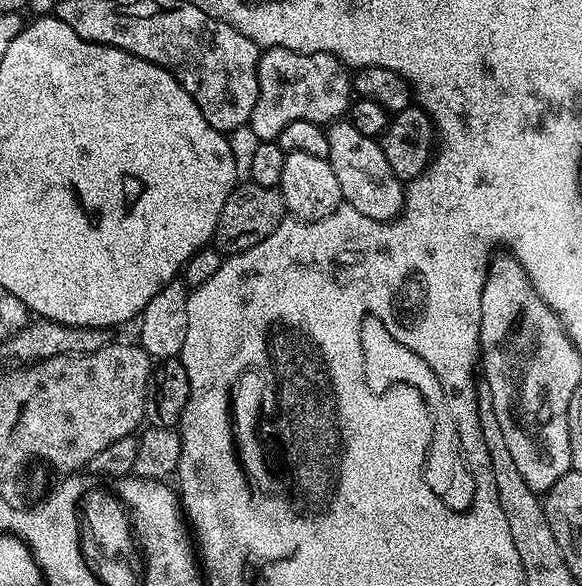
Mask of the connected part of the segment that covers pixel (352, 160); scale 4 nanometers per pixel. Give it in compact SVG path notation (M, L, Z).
M346 118L326 124L325 130L329 137L329 153L327 164L337 176L337 185L341 185L343 203L357 209L371 220L389 223L403 210L404 184L389 169L389 161L385 161L385 153L381 149L379 139L365 137L365 133L357 133Z

